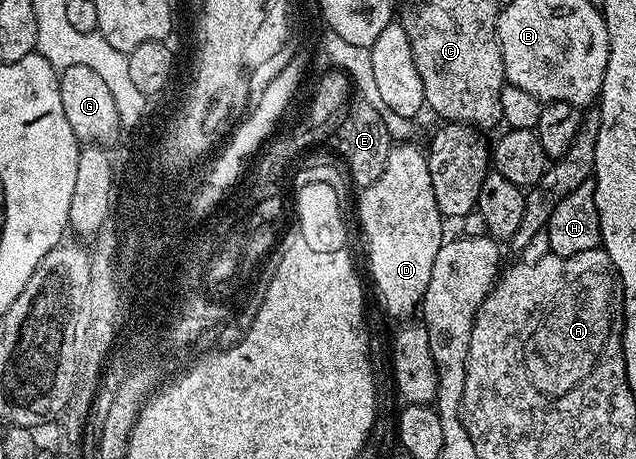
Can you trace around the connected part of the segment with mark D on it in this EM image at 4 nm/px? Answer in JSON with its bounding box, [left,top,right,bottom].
[358,144,445,320]

